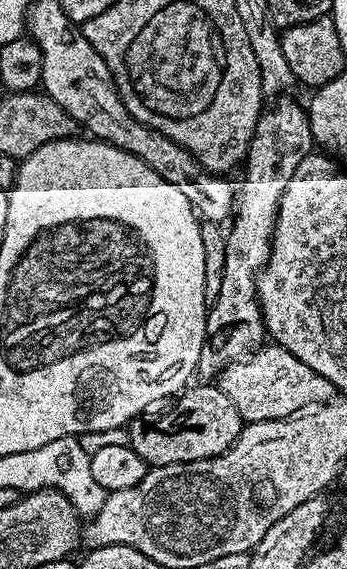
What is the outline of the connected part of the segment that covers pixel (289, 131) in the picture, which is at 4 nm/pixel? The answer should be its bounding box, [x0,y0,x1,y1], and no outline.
[197,98,315,382]

